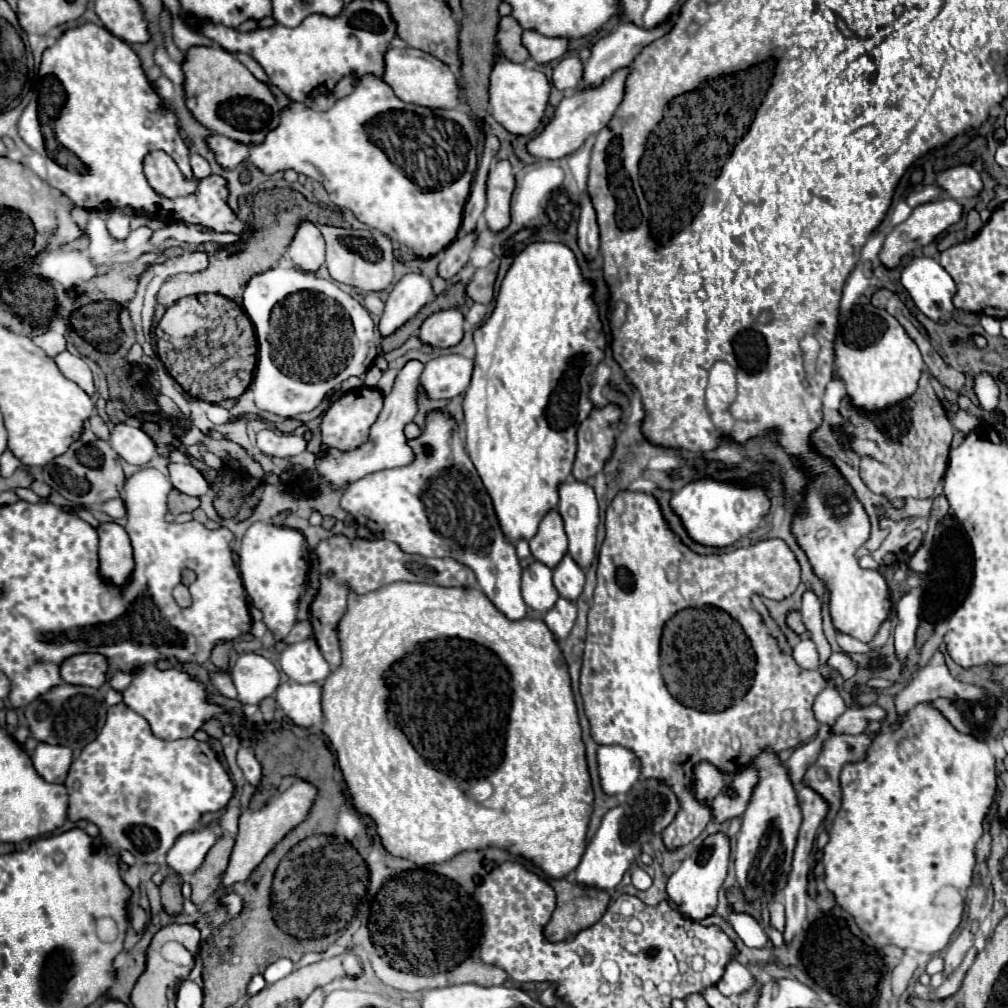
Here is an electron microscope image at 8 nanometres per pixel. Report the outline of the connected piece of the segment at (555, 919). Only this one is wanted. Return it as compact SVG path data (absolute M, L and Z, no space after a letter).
M550 877L548 883L554 887L558 897L556 911L552 913L552 919L546 927L550 941L564 941L594 925L610 903L610 895L604 889L582 887L578 883L570 883L568 879Z

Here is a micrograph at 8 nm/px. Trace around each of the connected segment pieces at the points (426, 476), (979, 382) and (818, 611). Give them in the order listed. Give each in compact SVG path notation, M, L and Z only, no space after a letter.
M430 411L426 415L426 425L416 439L408 439L408 445L414 449L414 461L406 467L384 469L364 477L352 485L342 495L342 509L346 509L354 521L362 527L368 527L376 537L384 537L400 545L406 553L418 553L424 557L450 557L476 573L478 587L488 595L488 599L508 617L508 619L522 619L528 613L526 603L522 601L520 593L520 575L522 565L518 567L518 555L514 543L506 541L498 525L498 517L494 513L494 505L470 455L464 447L460 425L452 415L446 411Z
M980 373L974 377L974 393L984 411L994 411L1000 401L998 381L990 373Z
M806 589L804 595L802 595L802 619L804 619L804 625L810 629L812 633L812 639L820 651L820 673L824 677L828 677L830 669L826 667L826 659L830 657L830 645L822 633L822 601L816 597L816 593L812 589Z

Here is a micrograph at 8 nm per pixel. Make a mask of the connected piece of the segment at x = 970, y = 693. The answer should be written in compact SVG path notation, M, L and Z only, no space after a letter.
M936 651L930 657L930 661L924 665L924 671L920 671L914 681L911 681L903 691L894 696L896 711L898 711L896 723L900 723L906 717L906 713L912 707L916 707L918 703L932 701L938 697L976 701L976 699L984 699L986 691L976 685L956 681L946 667L944 653Z

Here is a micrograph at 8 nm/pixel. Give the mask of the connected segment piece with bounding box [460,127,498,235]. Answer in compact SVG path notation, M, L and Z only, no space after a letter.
M486 127L486 137L488 137L488 147L484 151L482 163L480 163L480 167L476 171L476 177L474 177L474 183L472 183L472 193L470 193L470 199L468 199L466 209L464 209L464 221L462 221L460 235L468 235L476 229L478 219L482 217L484 207L486 207L486 175L488 175L488 169L492 165L492 155L498 149L498 141L488 131L488 127Z

